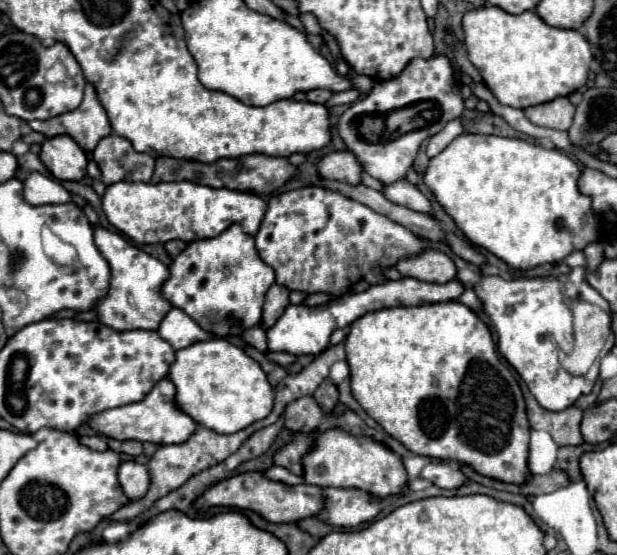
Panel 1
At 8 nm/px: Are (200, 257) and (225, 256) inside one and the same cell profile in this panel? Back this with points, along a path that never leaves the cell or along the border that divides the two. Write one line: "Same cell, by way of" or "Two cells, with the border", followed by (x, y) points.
Same cell, by way of (216, 247)

